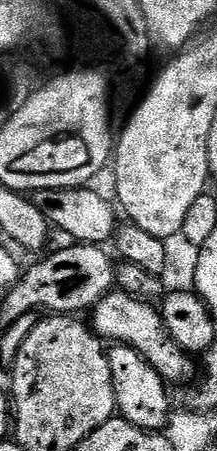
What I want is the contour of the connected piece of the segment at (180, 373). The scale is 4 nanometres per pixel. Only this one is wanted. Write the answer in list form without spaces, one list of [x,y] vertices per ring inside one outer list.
[[[119,289],[109,291],[108,294],[95,303],[92,308],[94,314],[94,323],[92,322],[92,330],[99,339],[103,341],[113,341],[115,344],[123,343],[128,345],[145,357],[152,365],[152,369],[156,369],[156,373],[160,373],[160,377],[166,380],[167,384],[182,383],[185,379],[190,379],[196,375],[196,363],[194,363],[187,352],[180,349],[180,345],[176,345],[176,341],[172,341],[172,337],[166,331],[166,326],[162,320],[161,310],[157,306],[145,303]]]

